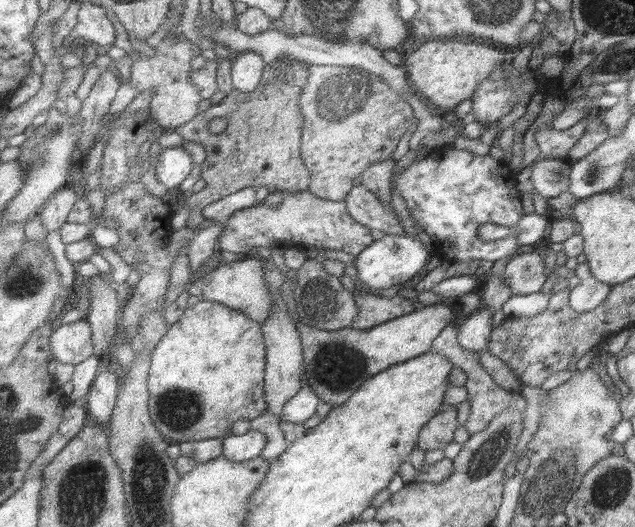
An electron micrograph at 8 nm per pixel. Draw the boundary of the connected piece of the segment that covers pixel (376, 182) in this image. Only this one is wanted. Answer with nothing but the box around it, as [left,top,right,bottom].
[361,157,397,205]

